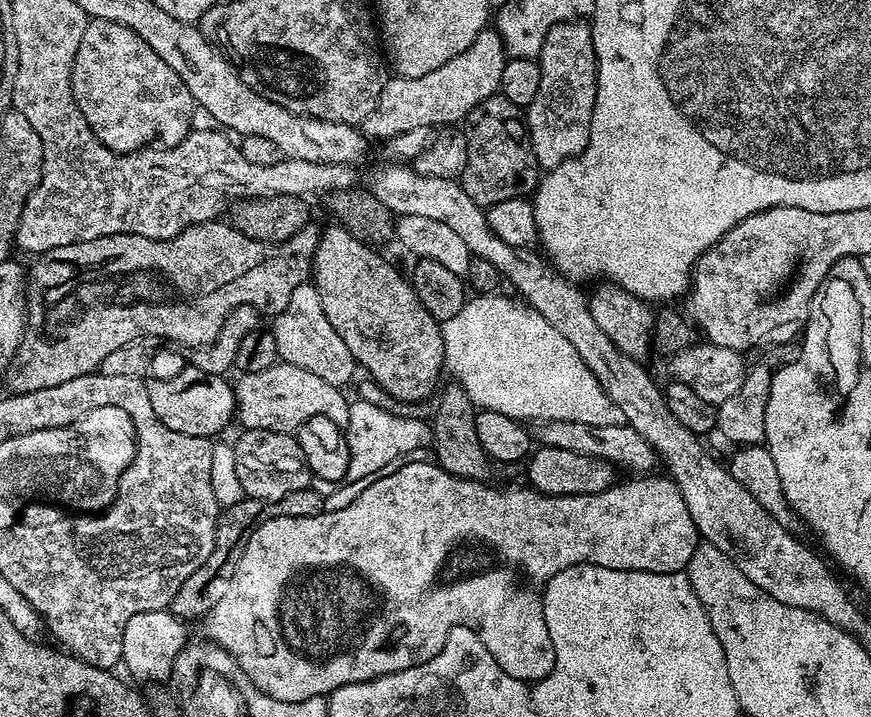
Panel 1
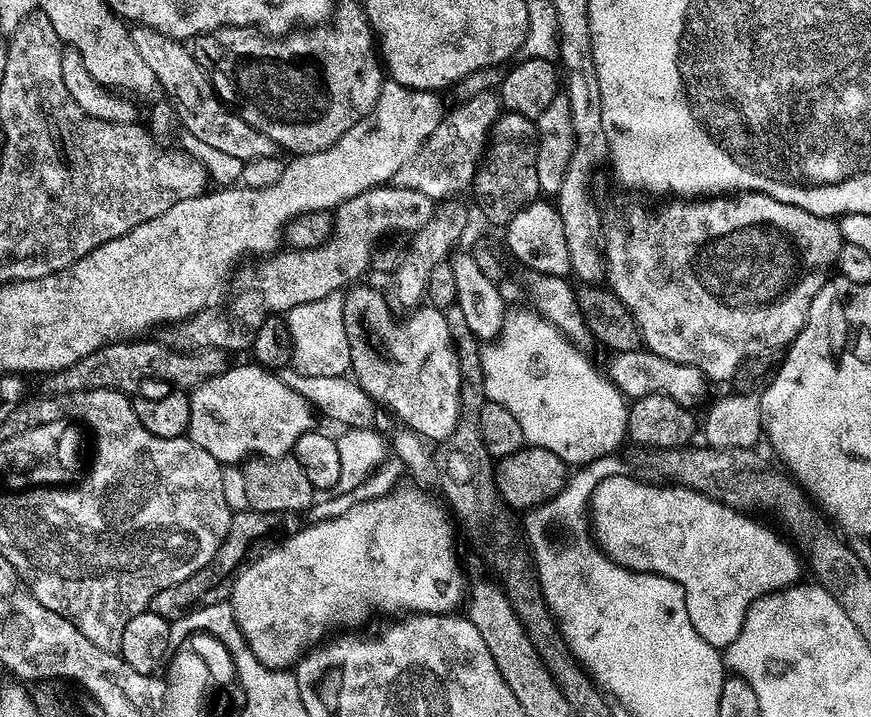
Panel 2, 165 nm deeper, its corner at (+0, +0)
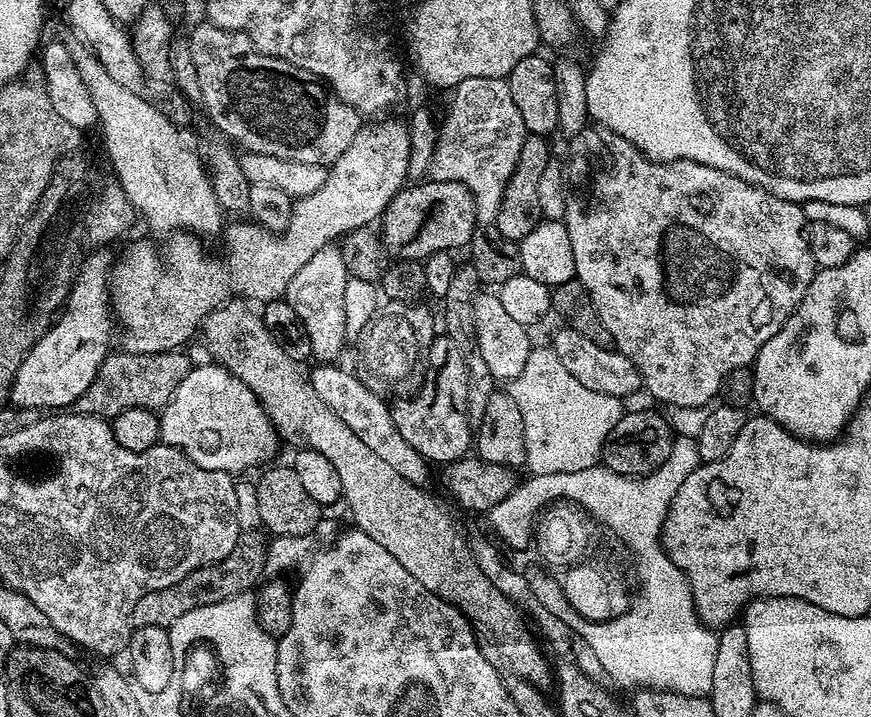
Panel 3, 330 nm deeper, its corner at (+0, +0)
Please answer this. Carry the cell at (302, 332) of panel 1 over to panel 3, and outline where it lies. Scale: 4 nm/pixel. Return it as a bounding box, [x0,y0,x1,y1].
[286,246,349,362]

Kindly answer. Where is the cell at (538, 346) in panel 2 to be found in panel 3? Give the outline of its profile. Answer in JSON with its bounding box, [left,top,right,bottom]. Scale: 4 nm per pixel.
[510,346,621,474]

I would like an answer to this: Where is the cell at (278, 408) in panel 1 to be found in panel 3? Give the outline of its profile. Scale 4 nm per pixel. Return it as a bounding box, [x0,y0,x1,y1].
[159,362,278,474]

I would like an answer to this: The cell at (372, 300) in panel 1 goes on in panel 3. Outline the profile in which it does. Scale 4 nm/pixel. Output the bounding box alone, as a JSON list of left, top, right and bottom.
[395,334,474,466]

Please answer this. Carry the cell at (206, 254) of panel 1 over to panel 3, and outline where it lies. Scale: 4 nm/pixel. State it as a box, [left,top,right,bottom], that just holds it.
[378,178,476,262]

